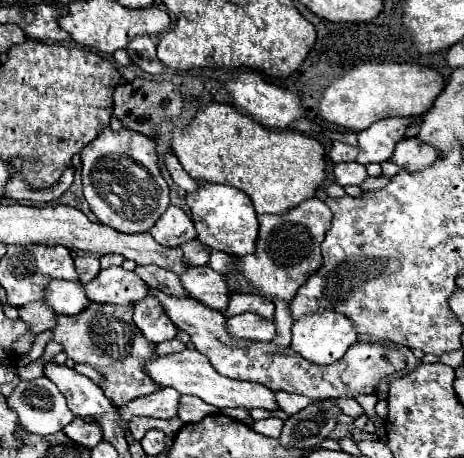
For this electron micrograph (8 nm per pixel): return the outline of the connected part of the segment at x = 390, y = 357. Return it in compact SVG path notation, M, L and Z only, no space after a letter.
M148 286L148 294L156 296L162 304L164 312L172 320L174 326L188 332L192 336L192 344L204 354L210 364L222 374L236 380L248 380L258 382L270 390L286 390L304 394L308 398L354 398L358 394L374 394L380 378L394 374L404 368L404 356L398 350L388 348L386 344L368 344L368 342L356 342L348 352L336 360L336 364L330 366L316 366L302 356L296 356L290 348L280 350L272 346L270 342L252 342L252 344L236 344L236 340L228 340L228 332L224 332L224 316L220 316L218 310L212 310L198 300L192 298L176 298L160 292L158 288Z

